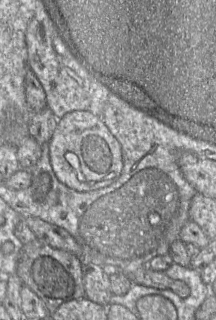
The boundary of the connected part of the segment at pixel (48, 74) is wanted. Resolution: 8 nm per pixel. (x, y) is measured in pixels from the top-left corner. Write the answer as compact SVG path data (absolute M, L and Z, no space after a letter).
M32 16L28 19L26 29L26 45L28 65L33 70L46 94L47 107L60 119L74 110L90 111L102 118L108 96L111 90L97 80L82 64L79 58L68 48L66 43L60 42L56 34L56 27L52 21L36 20Z

